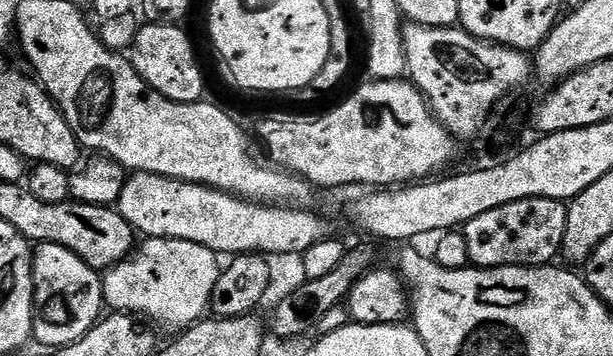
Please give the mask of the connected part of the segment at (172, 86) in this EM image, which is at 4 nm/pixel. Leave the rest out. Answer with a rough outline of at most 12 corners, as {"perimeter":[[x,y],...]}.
{"perimeter":[[143,23],[131,63],[180,104],[204,97],[197,52],[175,24]]}

